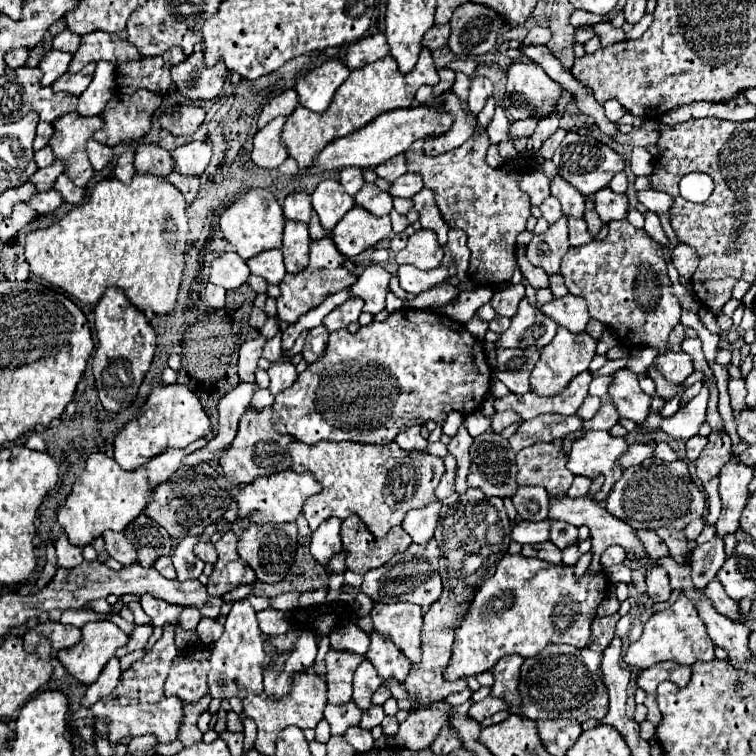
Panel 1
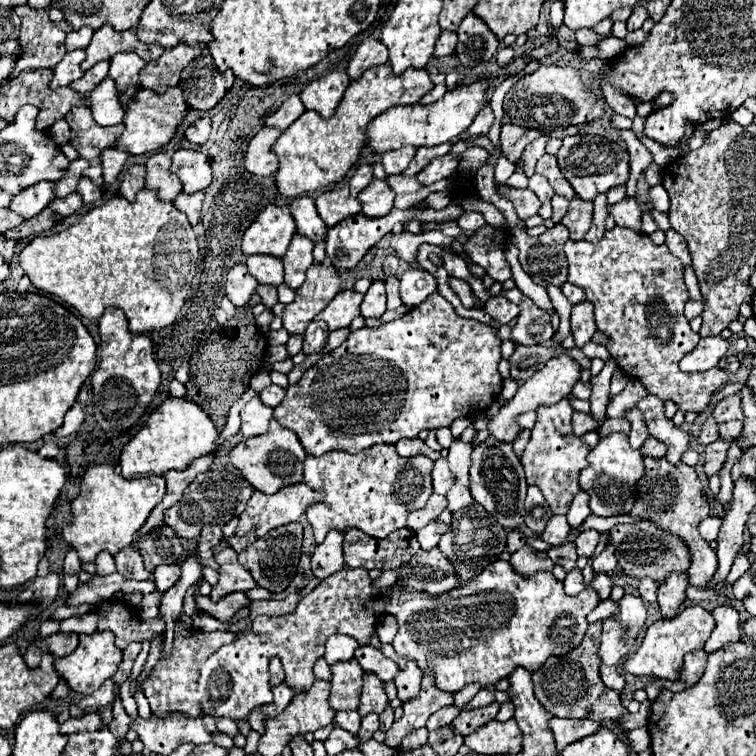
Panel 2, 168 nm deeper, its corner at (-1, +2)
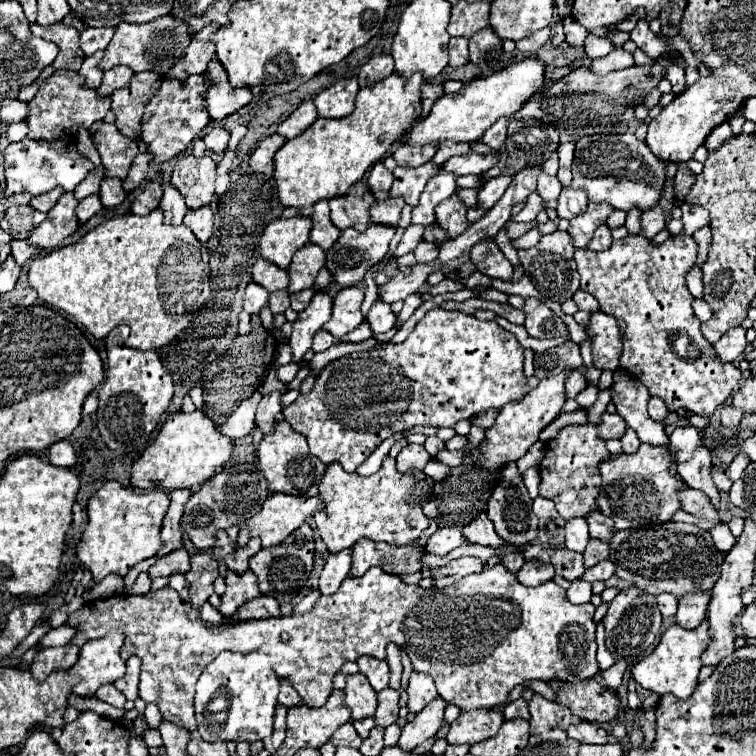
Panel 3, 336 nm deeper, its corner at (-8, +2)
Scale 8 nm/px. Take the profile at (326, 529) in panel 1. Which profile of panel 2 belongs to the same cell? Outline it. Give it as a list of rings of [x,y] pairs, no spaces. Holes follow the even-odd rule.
[[[329,532],[327,540],[319,544],[311,556],[311,568],[315,578],[323,580],[345,566],[343,562],[343,534]]]

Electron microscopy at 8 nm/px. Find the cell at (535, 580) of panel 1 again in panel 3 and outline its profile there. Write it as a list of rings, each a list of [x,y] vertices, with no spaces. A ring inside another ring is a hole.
[[[502,564],[494,566],[494,568],[484,568],[482,572],[478,574],[470,574],[466,578],[462,578],[460,582],[452,584],[452,586],[446,586],[446,588],[420,588],[420,586],[410,586],[410,584],[404,584],[398,576],[390,576],[388,572],[382,572],[382,568],[370,568],[364,576],[348,576],[342,586],[338,588],[338,592],[334,592],[332,596],[320,596],[318,602],[314,604],[312,612],[304,614],[304,616],[280,616],[280,618],[266,618],[266,620],[250,620],[250,622],[238,622],[234,626],[222,626],[222,632],[212,632],[208,630],[200,620],[196,622],[190,622],[188,616],[186,616],[186,606],[184,602],[180,600],[178,592],[172,590],[172,588],[162,588],[158,592],[152,592],[150,598],[146,596],[126,596],[126,594],[114,594],[110,598],[104,598],[104,600],[96,600],[96,602],[90,602],[90,604],[84,604],[78,612],[74,612],[70,618],[68,618],[68,624],[76,626],[80,632],[72,638],[72,644],[76,646],[82,646],[84,642],[92,640],[92,638],[102,638],[106,632],[110,630],[120,630],[124,636],[126,636],[126,642],[122,646],[122,652],[120,656],[124,660],[128,660],[128,656],[136,654],[140,656],[142,660],[142,674],[140,674],[140,698],[144,702],[154,702],[158,708],[160,708],[160,714],[164,720],[180,726],[180,728],[186,728],[192,736],[196,736],[198,732],[198,726],[196,726],[196,718],[194,718],[194,684],[198,684],[200,676],[202,676],[202,670],[206,670],[214,658],[222,652],[222,650],[232,650],[234,653],[244,654],[248,658],[252,658],[252,664],[270,664],[271,668],[274,668],[274,672],[280,676],[280,678],[286,678],[290,680],[290,684],[294,686],[294,690],[302,696],[304,704],[310,706],[310,708],[318,708],[326,702],[326,698],[330,696],[332,692],[332,676],[340,670],[342,662],[344,660],[356,660],[358,656],[362,654],[368,654],[368,656],[376,656],[376,658],[386,658],[386,644],[388,642],[394,642],[394,644],[400,644],[406,654],[410,656],[412,660],[412,666],[414,670],[418,672],[426,672],[434,678],[436,682],[436,688],[438,688],[438,694],[448,702],[448,704],[456,704],[460,706],[462,710],[474,710],[474,708],[494,708],[494,706],[500,706],[506,702],[506,696],[508,692],[522,684],[524,680],[552,680],[552,678],[560,678],[562,682],[578,682],[578,680],[584,680],[588,676],[594,676],[598,672],[598,662],[596,662],[596,640],[594,640],[594,616],[596,612],[596,606],[592,602],[588,604],[570,604],[570,600],[566,598],[566,590],[560,588],[556,582],[546,582],[546,584],[540,584],[536,588],[528,588],[528,586],[522,586],[518,580],[516,580],[516,574],[512,574],[510,570],[506,570]]]

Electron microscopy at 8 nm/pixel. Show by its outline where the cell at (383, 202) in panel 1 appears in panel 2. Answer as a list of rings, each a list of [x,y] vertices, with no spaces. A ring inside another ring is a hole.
[[[373,180],[361,194],[359,202],[363,206],[363,214],[369,218],[387,216],[393,208],[395,192],[389,188],[387,180]]]

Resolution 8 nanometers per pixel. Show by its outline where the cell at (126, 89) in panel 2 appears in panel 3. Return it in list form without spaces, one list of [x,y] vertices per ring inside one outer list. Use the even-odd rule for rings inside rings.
[[[134,72],[130,88],[120,88],[112,92],[112,110],[116,114],[118,130],[136,140],[140,138],[140,120],[144,106],[160,88],[160,76],[156,72]]]

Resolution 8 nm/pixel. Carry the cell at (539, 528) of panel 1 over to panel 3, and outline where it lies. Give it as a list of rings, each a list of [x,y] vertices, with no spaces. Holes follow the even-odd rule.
[[[578,518],[568,520],[564,530],[566,530],[566,540],[564,540],[566,548],[576,550],[576,552],[584,552],[586,544],[588,544],[588,538],[590,538],[586,520],[578,520]]]

